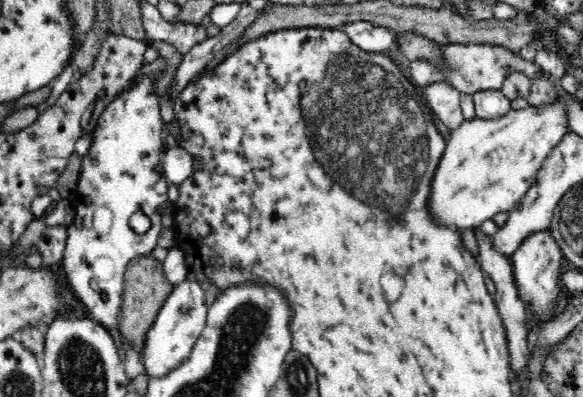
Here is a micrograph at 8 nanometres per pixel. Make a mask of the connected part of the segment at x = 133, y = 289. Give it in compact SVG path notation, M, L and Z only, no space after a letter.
M153 256L149 258L133 258L131 264L127 266L127 272L125 272L125 306L123 306L123 314L121 314L121 324L119 324L119 336L123 338L123 342L133 342L141 354L143 350L143 344L145 344L145 338L147 338L147 332L149 328L153 326L161 306L165 304L165 300L169 298L169 294L173 292L175 286L171 286L167 280L165 280L165 274L163 274L163 264L157 262Z

